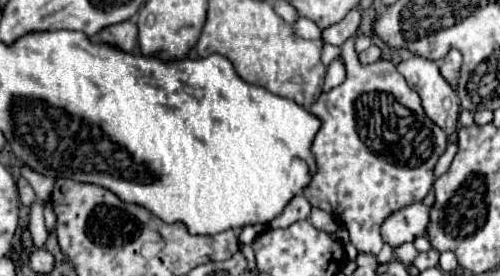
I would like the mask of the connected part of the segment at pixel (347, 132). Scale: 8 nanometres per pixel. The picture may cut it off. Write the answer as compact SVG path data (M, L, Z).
M352 36L343 45L343 65L347 71L345 81L321 93L321 97L311 105L311 113L321 119L321 129L317 131L311 153L315 155L317 171L311 175L311 183L303 189L303 197L335 217L349 231L351 243L359 253L377 255L383 247L379 233L381 223L397 209L421 201L433 187L433 167L443 155L447 145L447 135L431 119L427 119L419 95L407 85L403 75L391 61L379 59L375 63L361 63L359 53L355 51L356 36Z

